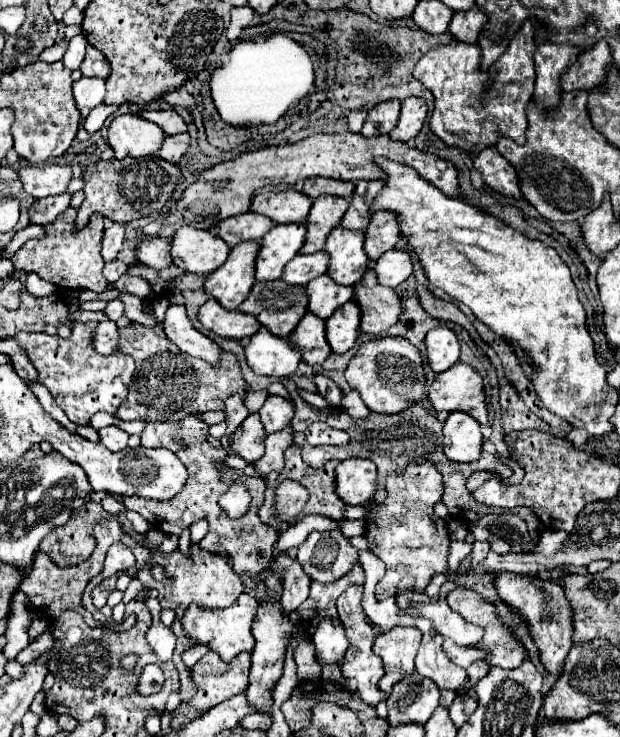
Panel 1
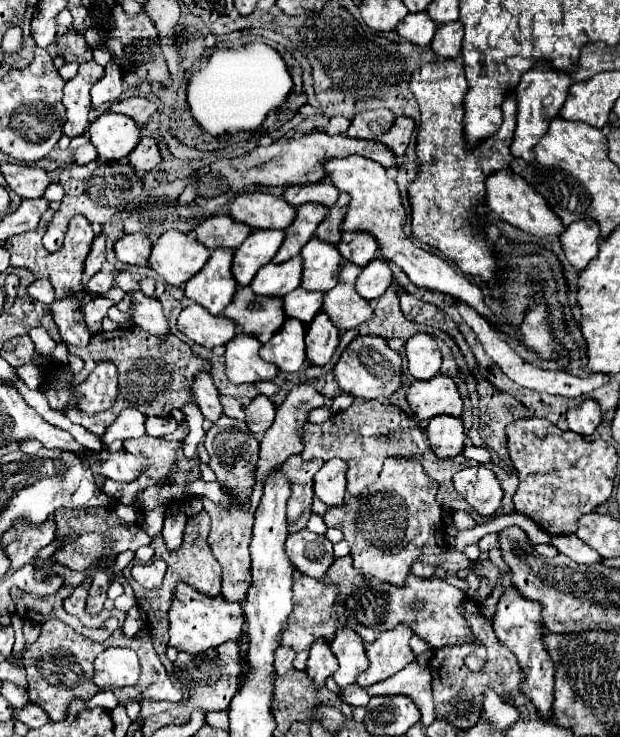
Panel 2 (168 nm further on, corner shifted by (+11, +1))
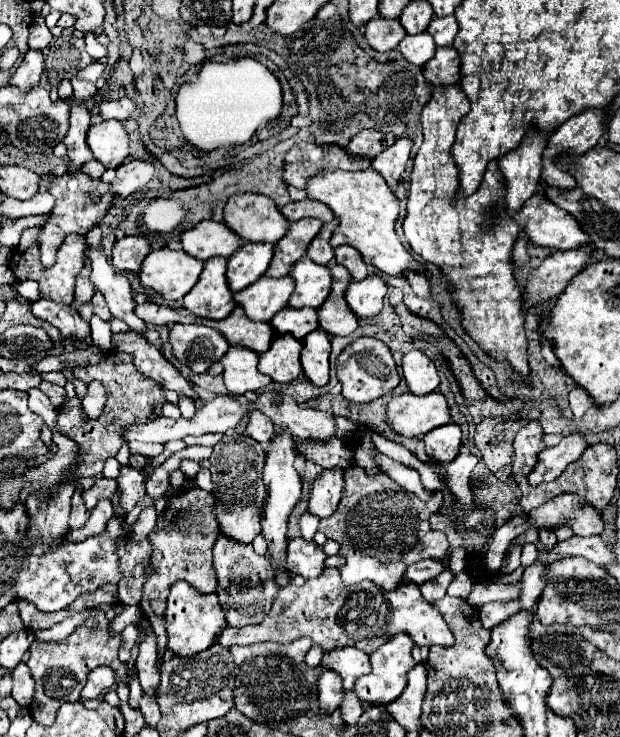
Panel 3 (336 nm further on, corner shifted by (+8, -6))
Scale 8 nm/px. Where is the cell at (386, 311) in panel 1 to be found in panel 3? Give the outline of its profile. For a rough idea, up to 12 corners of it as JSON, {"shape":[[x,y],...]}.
{"shape":[[333,266],[331,296],[319,308],[319,326],[333,336],[349,336],[359,318],[347,306],[353,278]]}

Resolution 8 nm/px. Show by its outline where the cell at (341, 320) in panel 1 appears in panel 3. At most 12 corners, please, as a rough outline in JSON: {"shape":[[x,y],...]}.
{"shape":[[317,328],[305,336],[301,366],[315,386],[329,382],[331,340]]}

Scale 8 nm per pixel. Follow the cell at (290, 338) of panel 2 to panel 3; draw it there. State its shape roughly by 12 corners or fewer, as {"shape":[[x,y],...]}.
{"shape":[[291,334],[277,336],[259,354],[259,370],[281,384],[303,372],[303,346]]}

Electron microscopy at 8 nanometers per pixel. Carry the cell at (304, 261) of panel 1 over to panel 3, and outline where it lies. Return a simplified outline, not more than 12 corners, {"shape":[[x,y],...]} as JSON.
{"shape":[[261,276],[235,294],[251,320],[287,306],[295,280]]}

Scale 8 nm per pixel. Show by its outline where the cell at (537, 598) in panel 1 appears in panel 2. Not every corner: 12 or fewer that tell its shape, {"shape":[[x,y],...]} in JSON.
{"shape":[[506,587],[494,633],[518,659],[522,693],[552,719],[554,665],[542,607]]}

